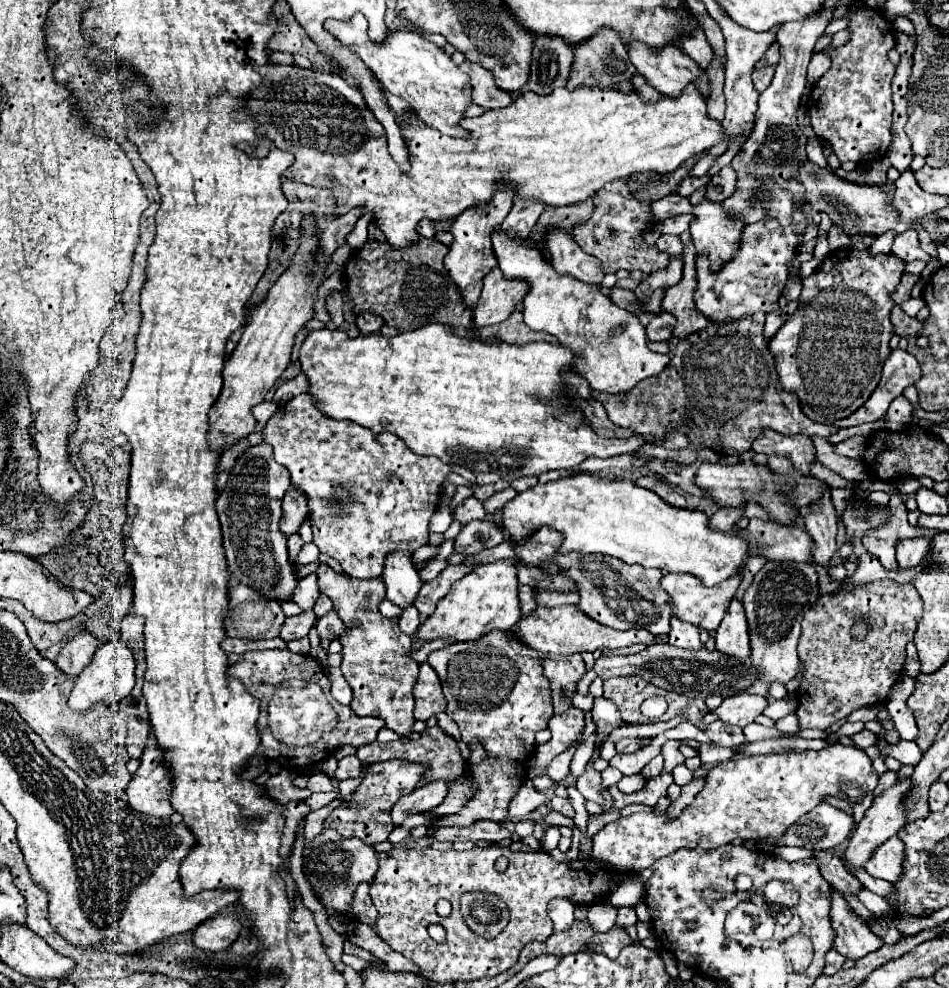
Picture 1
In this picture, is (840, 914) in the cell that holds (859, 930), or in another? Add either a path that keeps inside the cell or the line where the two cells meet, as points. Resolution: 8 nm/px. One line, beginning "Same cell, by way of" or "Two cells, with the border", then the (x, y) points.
Same cell, by way of (851, 919)

